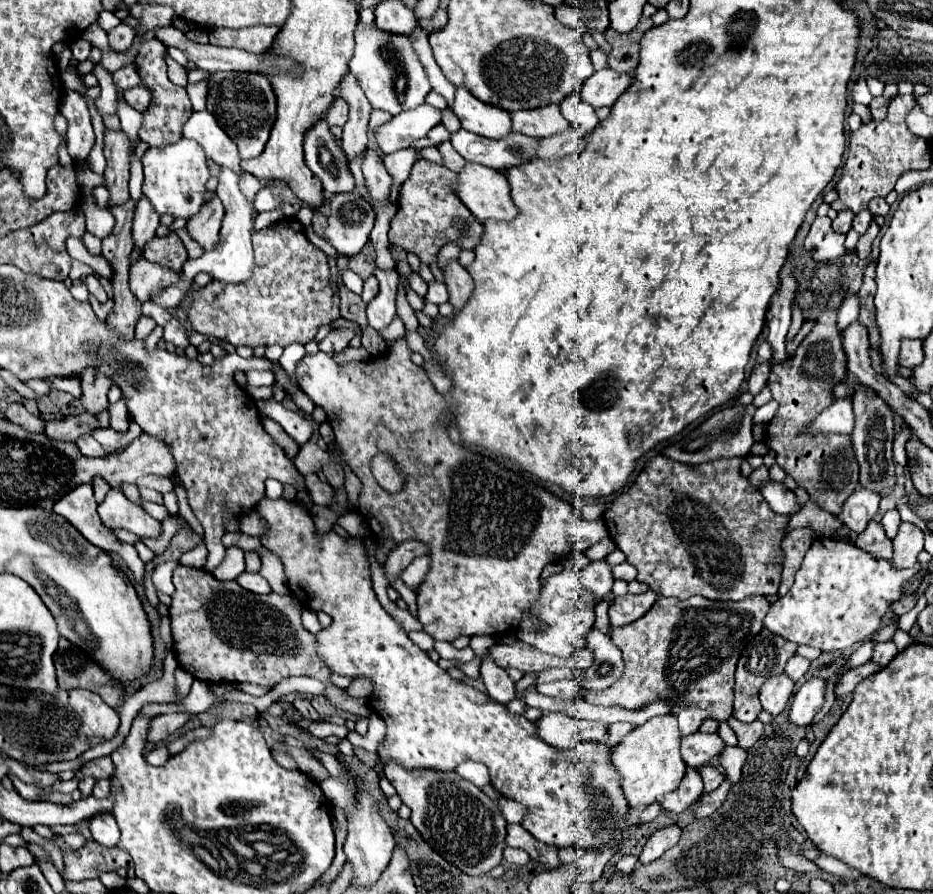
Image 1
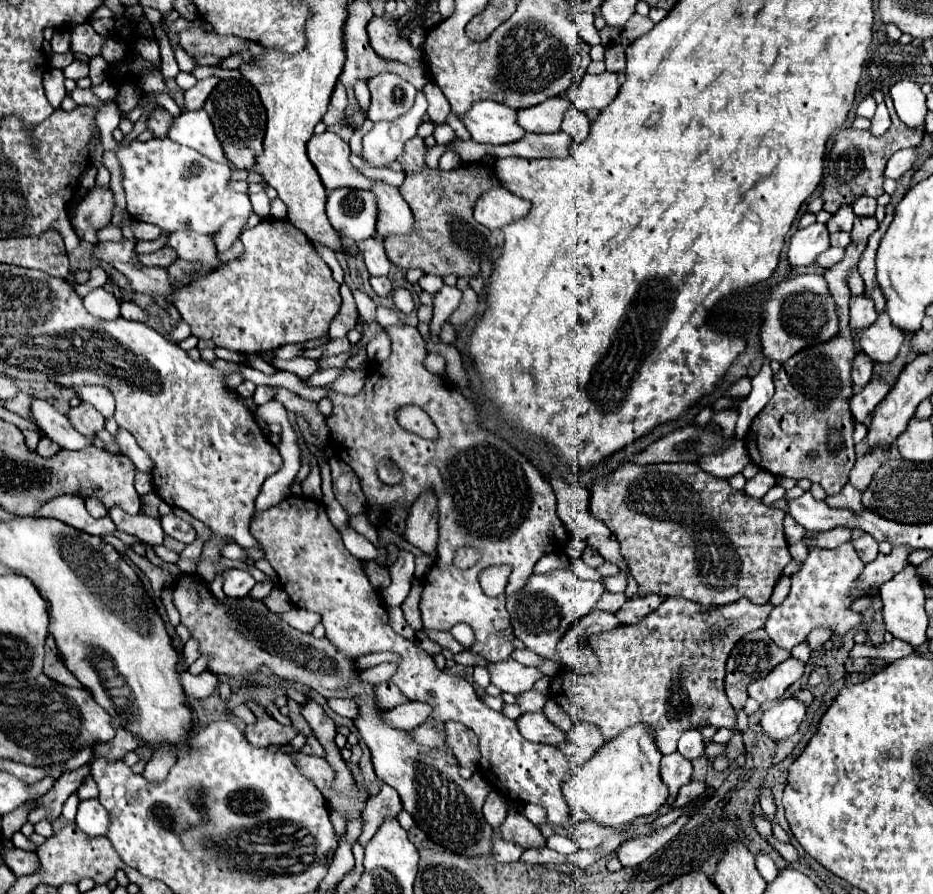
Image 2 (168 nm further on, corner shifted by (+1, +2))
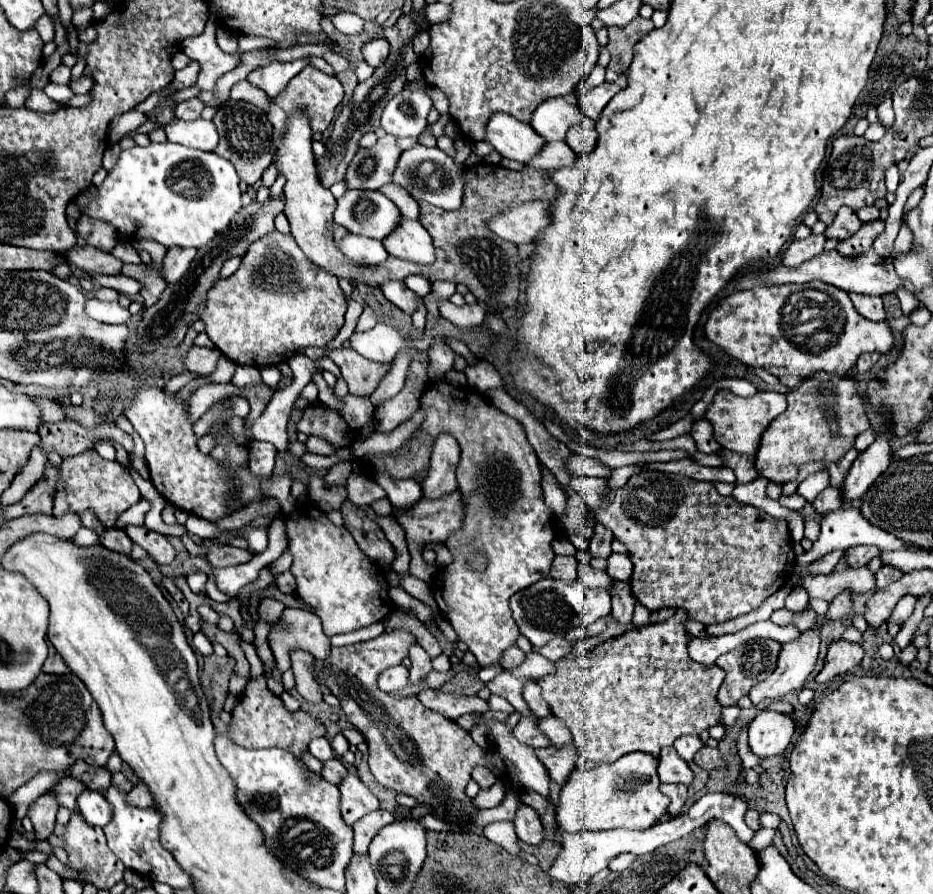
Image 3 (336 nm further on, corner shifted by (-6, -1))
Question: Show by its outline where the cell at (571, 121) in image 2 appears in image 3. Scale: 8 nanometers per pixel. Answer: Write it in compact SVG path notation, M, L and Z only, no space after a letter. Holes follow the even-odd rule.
M576 124L572 130L568 130L566 134L566 144L578 154L578 156L586 156L592 154L598 142L598 134L594 128L582 124Z

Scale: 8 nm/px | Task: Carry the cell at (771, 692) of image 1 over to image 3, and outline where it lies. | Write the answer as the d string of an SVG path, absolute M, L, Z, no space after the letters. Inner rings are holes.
M806 630L800 634L800 640L782 644L776 670L764 682L752 686L752 692L748 692L752 704L756 706L764 700L778 700L788 692L800 690L816 664L818 646L818 630Z

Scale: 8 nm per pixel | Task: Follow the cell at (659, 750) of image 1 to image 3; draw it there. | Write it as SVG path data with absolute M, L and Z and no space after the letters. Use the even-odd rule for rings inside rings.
M630 752L612 764L584 762L560 788L556 808L556 830L578 834L586 830L646 830L666 814L668 796L658 790L658 760L648 752Z

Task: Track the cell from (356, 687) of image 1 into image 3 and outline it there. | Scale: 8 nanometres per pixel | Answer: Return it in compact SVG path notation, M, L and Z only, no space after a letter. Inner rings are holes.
M398 664L398 666L390 666L386 668L380 676L378 676L378 686L384 690L384 692L394 692L394 690L400 690L404 686L408 686L408 668L404 664Z

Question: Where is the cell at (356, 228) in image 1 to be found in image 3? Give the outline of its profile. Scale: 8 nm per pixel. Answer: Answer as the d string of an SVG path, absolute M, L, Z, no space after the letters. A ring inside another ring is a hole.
M346 190L338 200L334 222L352 234L384 240L396 224L400 224L398 206L382 192L372 190Z

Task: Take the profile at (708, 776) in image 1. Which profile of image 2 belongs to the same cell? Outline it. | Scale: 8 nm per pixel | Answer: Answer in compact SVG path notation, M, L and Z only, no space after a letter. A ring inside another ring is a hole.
M693 779L691 783L687 783L685 787L679 789L679 797L677 797L677 801L675 801L675 807L683 807L685 803L695 801L695 799L705 791L705 789L707 789L707 783Z

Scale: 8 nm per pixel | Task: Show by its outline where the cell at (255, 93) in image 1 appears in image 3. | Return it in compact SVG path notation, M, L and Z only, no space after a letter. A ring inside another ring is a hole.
M228 100L222 108L218 108L214 116L214 124L220 134L220 142L214 152L234 164L240 180L244 180L248 186L254 186L262 178L262 172L274 162L276 156L276 146L272 142L272 124L268 116L260 108L248 102Z

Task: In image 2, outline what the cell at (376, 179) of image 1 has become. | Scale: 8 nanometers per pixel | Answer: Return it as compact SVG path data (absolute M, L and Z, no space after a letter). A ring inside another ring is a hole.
M373 181L371 193L377 201L377 235L405 235L413 227L413 215L397 187L391 187L383 181Z

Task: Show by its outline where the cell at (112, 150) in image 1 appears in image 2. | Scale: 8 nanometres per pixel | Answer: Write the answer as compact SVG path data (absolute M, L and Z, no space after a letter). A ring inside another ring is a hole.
M109 187L91 189L77 205L73 227L83 241L97 243L97 231L111 223L115 209L115 197Z

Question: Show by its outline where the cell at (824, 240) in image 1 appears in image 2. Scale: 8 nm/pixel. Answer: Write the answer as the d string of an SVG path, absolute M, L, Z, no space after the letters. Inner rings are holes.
M813 223L813 225L805 227L805 229L799 229L791 237L789 263L793 267L811 265L829 247L831 245L829 245L829 231L827 231L827 227L823 223Z

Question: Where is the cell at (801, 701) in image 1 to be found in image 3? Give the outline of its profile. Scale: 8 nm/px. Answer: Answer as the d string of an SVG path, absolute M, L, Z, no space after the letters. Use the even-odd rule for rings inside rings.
M764 710L752 720L748 728L748 746L760 758L776 756L788 748L792 734L794 734L792 716Z

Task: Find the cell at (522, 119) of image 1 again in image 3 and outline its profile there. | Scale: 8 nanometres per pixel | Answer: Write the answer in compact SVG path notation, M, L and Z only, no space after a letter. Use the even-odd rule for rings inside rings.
M550 98L536 108L530 124L546 142L552 142L564 140L566 132L582 118L584 114L578 106L566 102L564 98Z

